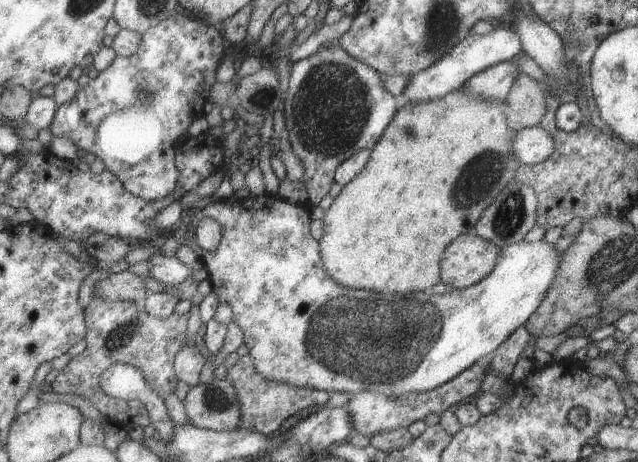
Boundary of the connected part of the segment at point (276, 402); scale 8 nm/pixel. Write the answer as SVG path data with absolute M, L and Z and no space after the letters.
M251 355L241 357L236 364L228 368L228 378L236 386L242 411L239 428L255 431L265 436L275 436L275 432L281 428L281 424L297 414L297 410L311 410L314 406L324 406L329 400L329 391L304 389L294 387L287 383L270 381L265 378L255 366Z

